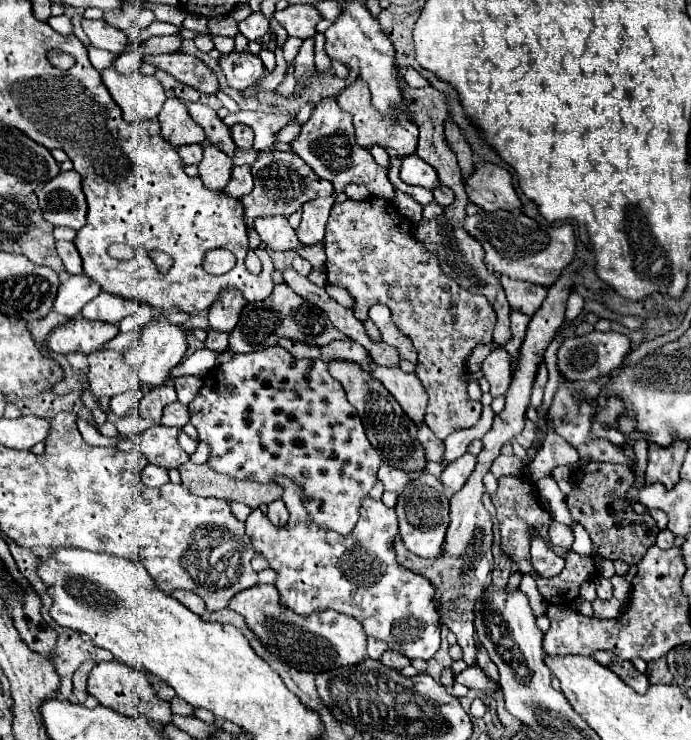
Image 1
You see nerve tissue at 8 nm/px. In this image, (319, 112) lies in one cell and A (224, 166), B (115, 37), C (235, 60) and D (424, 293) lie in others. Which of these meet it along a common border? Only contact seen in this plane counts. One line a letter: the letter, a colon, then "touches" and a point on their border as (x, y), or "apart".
A: apart
B: apart
C: apart
D: touches (381, 198)

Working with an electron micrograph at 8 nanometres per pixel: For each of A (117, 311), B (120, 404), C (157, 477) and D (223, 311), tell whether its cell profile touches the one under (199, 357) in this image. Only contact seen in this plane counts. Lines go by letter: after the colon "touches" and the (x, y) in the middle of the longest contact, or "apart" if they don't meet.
A: apart
B: apart
C: apart
D: apart

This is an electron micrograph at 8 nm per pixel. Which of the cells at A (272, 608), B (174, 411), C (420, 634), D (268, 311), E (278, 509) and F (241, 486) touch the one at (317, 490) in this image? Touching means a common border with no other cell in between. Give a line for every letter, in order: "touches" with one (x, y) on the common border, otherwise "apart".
A: apart
B: touches (188, 413)
C: touches (307, 510)
D: touches (255, 350)
E: apart
F: touches (237, 478)

